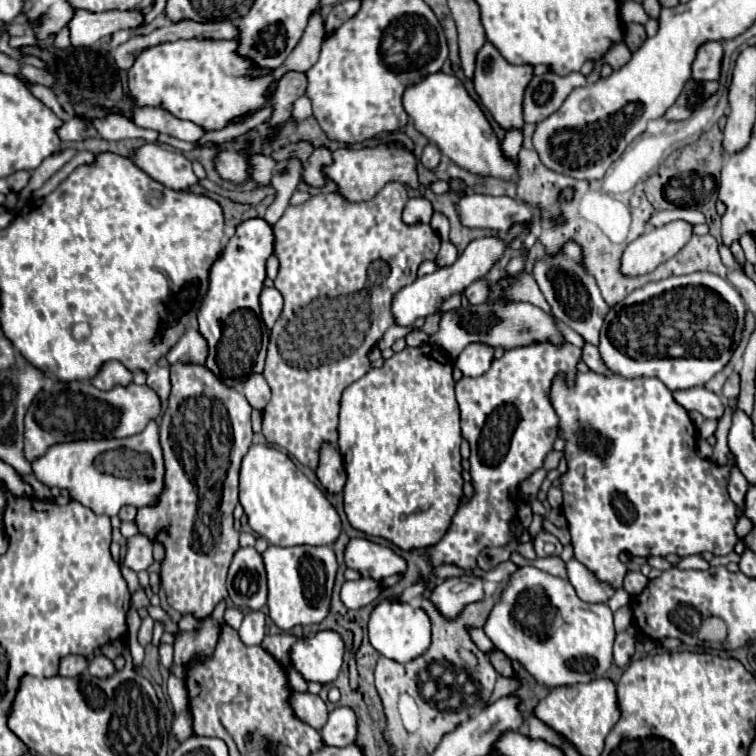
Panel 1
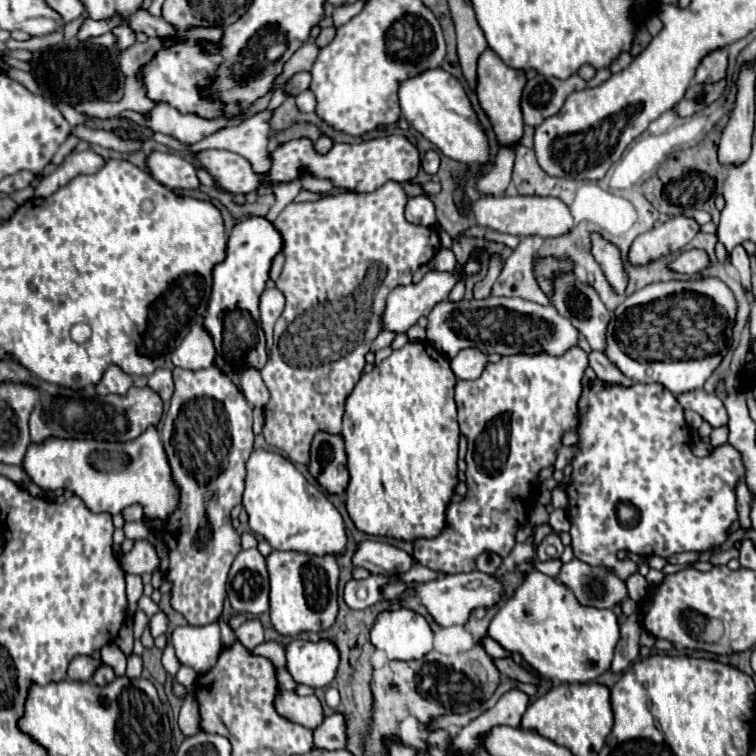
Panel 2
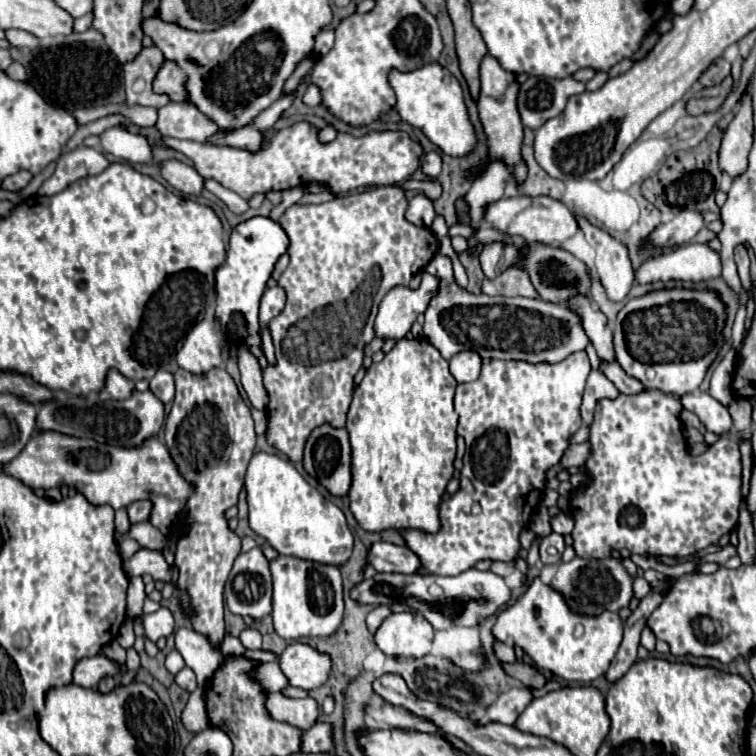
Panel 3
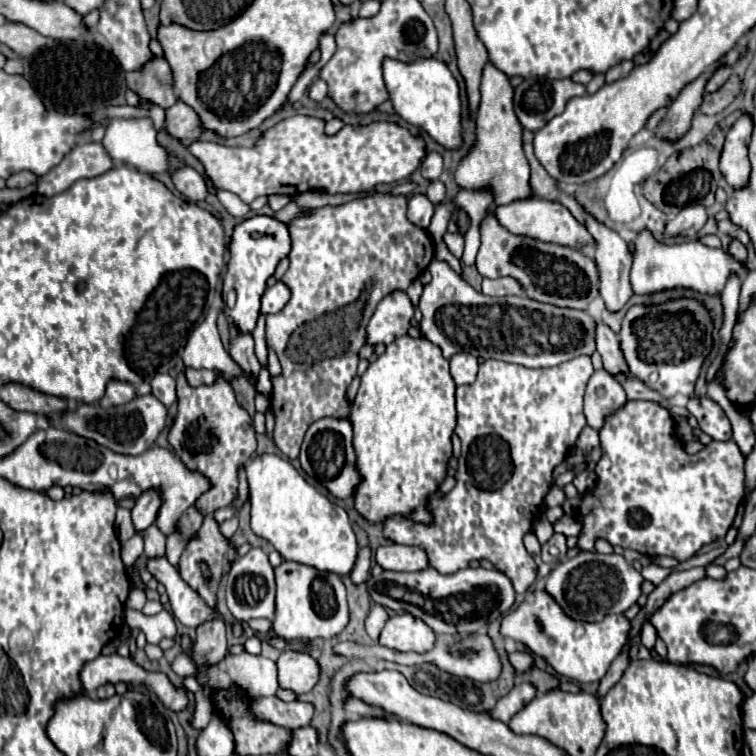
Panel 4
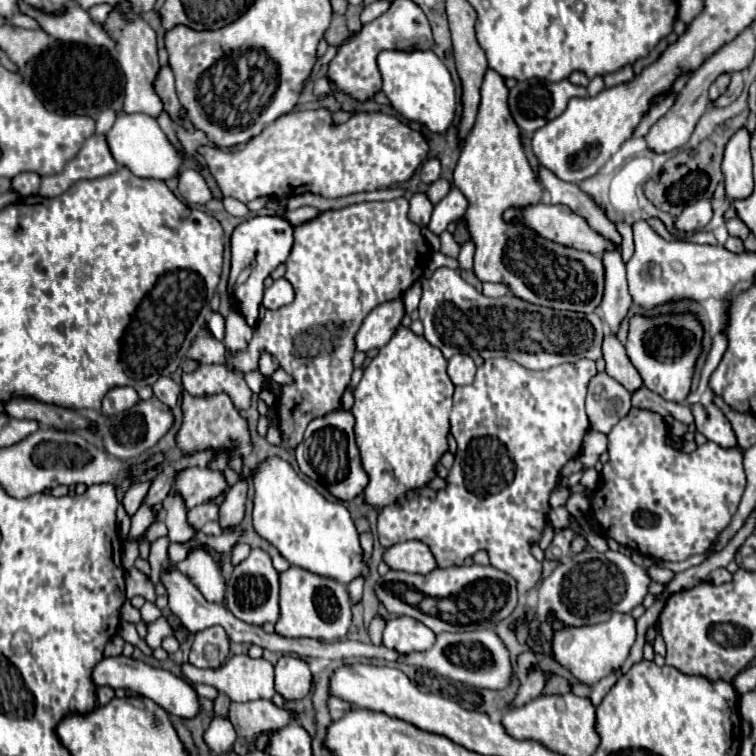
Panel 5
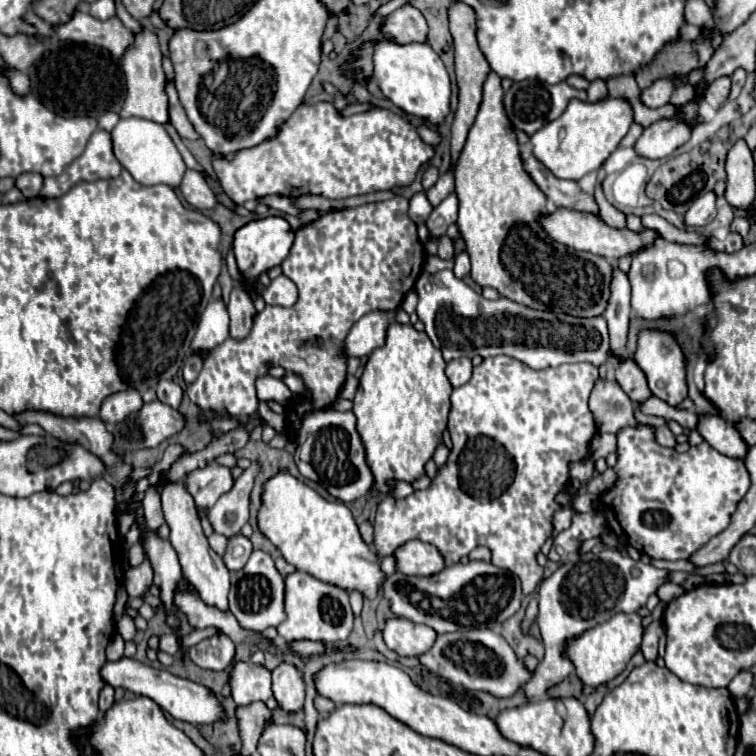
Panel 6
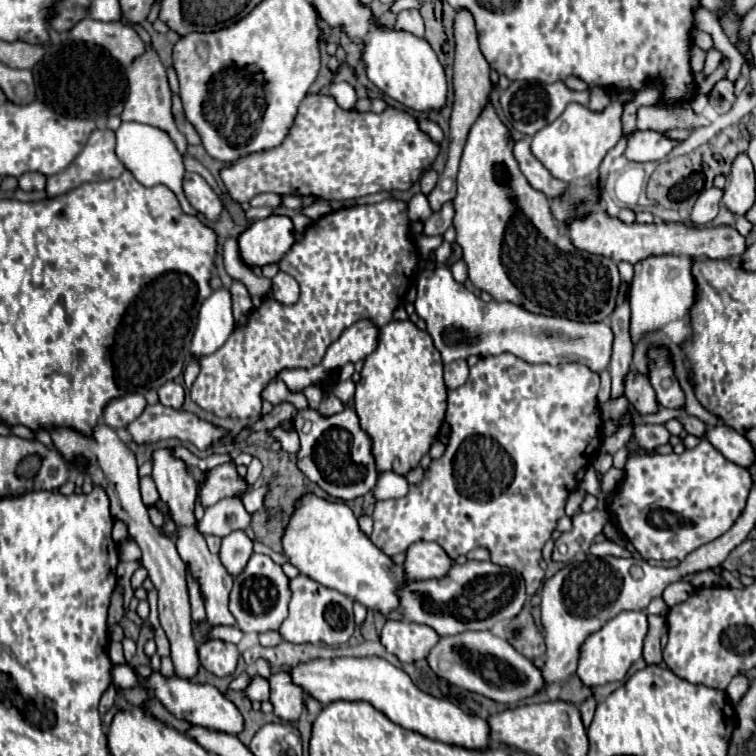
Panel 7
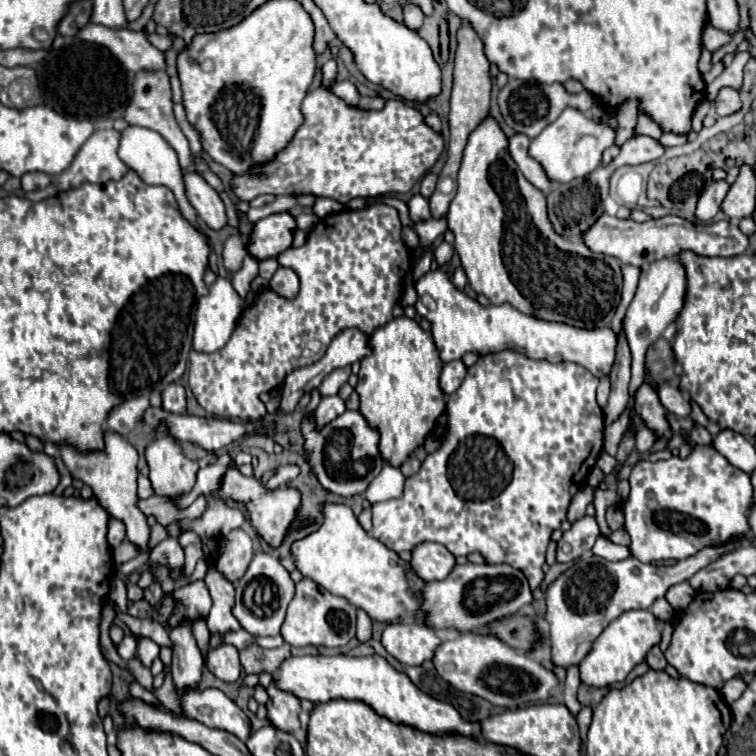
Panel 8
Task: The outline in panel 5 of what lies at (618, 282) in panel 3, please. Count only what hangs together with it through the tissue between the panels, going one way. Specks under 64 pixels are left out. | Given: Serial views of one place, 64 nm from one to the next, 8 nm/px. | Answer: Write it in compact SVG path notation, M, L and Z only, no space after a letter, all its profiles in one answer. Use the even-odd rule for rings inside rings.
M540 166L540 184L544 190L550 192L552 204L566 204L572 212L584 216L584 220L588 220L588 224L592 224L592 228L596 228L600 236L608 236L612 244L622 244L622 236L616 230L616 226L608 222L604 212L578 188L578 184L564 182L542 166ZM620 248L616 252L604 252L602 256L604 264L604 300L602 300L602 312L604 320L612 328L612 334L616 332L620 320L626 316L632 296L628 292L626 282L626 262L622 260Z

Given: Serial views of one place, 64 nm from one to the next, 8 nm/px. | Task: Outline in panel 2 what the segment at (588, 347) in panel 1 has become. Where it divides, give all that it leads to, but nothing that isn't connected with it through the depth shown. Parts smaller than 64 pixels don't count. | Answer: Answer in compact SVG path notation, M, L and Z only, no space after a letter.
M592 350L588 356L590 368L596 372L596 376L604 382L612 382L612 384L622 384L622 386L630 386L632 380L628 380L616 366L612 366L612 362L606 358L604 352L596 352Z

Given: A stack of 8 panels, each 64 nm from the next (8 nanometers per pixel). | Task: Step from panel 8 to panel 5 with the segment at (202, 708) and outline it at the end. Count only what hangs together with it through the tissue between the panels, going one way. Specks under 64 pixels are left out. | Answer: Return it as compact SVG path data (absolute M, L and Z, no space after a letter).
M110 656L102 658L94 668L92 668L92 682L94 686L112 686L112 688L126 688L136 694L152 698L156 704L160 704L166 712L176 714L180 718L194 718L198 712L198 696L194 688L184 682L182 678L170 674L168 670L162 668L152 668L140 660L126 658L126 656Z

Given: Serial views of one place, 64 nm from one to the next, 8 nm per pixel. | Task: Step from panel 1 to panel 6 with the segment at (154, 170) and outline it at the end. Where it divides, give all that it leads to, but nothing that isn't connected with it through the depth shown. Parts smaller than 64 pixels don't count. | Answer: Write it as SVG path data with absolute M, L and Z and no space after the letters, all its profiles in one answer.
M186 170L184 178L182 178L182 184L180 184L180 194L188 204L192 204L192 206L196 206L200 210L216 206L214 192L206 184L204 176L200 172L196 172L196 170Z

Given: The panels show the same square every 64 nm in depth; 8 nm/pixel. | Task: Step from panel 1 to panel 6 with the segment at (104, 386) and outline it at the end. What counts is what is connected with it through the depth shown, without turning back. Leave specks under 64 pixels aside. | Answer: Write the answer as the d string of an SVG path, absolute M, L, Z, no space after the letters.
M128 388L128 390L116 392L104 400L100 418L106 422L120 422L124 416L138 412L140 408L142 408L140 392L136 392L134 388Z

